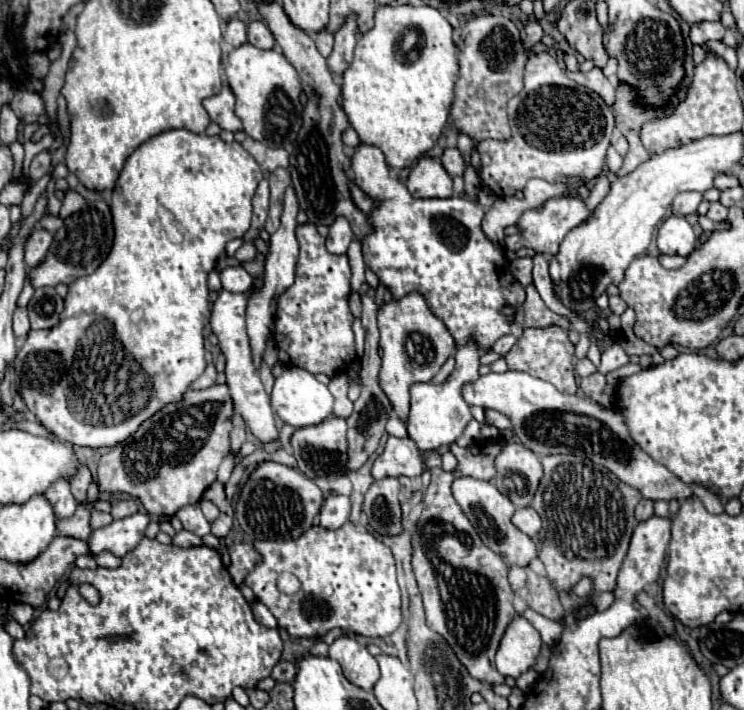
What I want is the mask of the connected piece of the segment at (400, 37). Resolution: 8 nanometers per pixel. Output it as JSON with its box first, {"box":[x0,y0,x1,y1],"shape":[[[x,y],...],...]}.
{"box":[341,6,458,168],"shape":[[[378,6],[376,24],[372,30],[360,36],[354,50],[354,60],[344,70],[342,79],[341,107],[360,140],[380,148],[388,166],[408,168],[436,144],[454,102],[458,48],[452,40],[452,26],[436,8],[430,6]]]}

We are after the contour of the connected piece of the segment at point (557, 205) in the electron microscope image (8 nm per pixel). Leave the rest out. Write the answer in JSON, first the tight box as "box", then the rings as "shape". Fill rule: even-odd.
{"box":[518,196,592,256],"shape":[[[560,196],[560,198],[552,198],[548,202],[544,202],[540,208],[534,208],[534,210],[526,210],[520,220],[518,220],[518,226],[520,226],[520,240],[522,240],[522,246],[526,248],[532,248],[536,252],[542,252],[546,256],[556,256],[558,254],[558,248],[564,240],[564,236],[574,230],[576,226],[584,224],[588,218],[592,216],[592,210],[586,206],[584,198],[580,196]]]}

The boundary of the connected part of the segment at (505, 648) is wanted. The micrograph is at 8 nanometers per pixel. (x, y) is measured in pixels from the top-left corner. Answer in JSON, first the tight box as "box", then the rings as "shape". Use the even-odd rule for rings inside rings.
{"box":[496,616,540,678],"shape":[[[516,616],[500,642],[500,648],[496,652],[496,668],[502,676],[518,678],[526,670],[530,670],[536,662],[536,656],[540,652],[540,634],[538,630],[524,620],[522,616]]]}

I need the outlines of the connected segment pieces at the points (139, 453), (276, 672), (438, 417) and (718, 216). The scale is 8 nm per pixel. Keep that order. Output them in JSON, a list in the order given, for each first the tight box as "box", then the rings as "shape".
[{"box":[98,384,234,516],"shape":[[[214,384],[206,390],[188,390],[180,402],[172,402],[148,418],[140,430],[128,436],[124,442],[110,448],[98,462],[98,488],[100,492],[126,492],[142,502],[148,514],[174,516],[180,508],[198,504],[202,494],[212,482],[216,482],[216,470],[230,448],[234,406],[228,386]]]},{"box":[272,660,296,684],"shape":[[[280,660],[274,670],[272,670],[272,678],[274,682],[282,682],[282,684],[292,684],[294,682],[294,676],[296,676],[296,664],[294,662],[284,662]]]},{"box":[406,340,480,452],"shape":[[[470,340],[466,346],[458,348],[456,368],[444,384],[434,386],[432,382],[426,382],[426,384],[412,386],[412,390],[410,390],[410,418],[408,418],[406,428],[408,428],[410,438],[416,442],[416,446],[420,450],[430,452],[430,450],[436,450],[440,446],[454,444],[462,436],[466,424],[472,420],[470,406],[462,398],[462,386],[478,380],[478,368],[480,368],[478,358],[480,358],[480,350]]]},{"box":[706,202,728,222],"shape":[[[712,202],[712,206],[710,206],[710,210],[708,210],[706,216],[708,216],[710,220],[714,220],[714,222],[722,222],[722,220],[726,220],[726,216],[728,216],[728,208],[722,206],[720,202]]]}]

